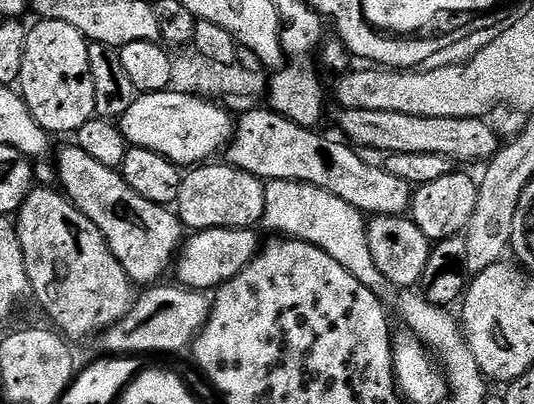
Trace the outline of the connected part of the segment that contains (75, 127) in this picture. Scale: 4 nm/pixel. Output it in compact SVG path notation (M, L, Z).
M55 20L37 21L35 28L31 27L26 33L26 45L24 46L24 66L22 67L22 79L20 81L20 95L32 118L47 133L70 132L77 134L84 122L95 119L94 107L96 106L96 90L92 86L92 66L88 66L88 50L90 44L86 37L76 30L76 26L68 26L68 22L56 22Z

